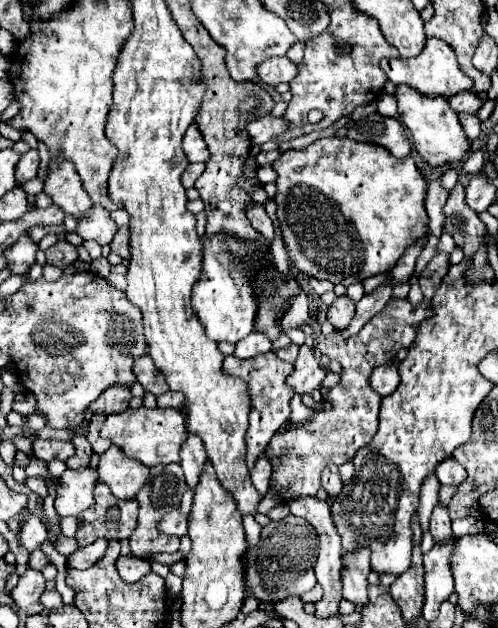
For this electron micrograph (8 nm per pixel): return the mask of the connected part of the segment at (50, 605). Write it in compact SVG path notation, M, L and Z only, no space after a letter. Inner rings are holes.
M56 589L45 590L40 597L40 602L48 611L59 610L64 606L61 595Z

